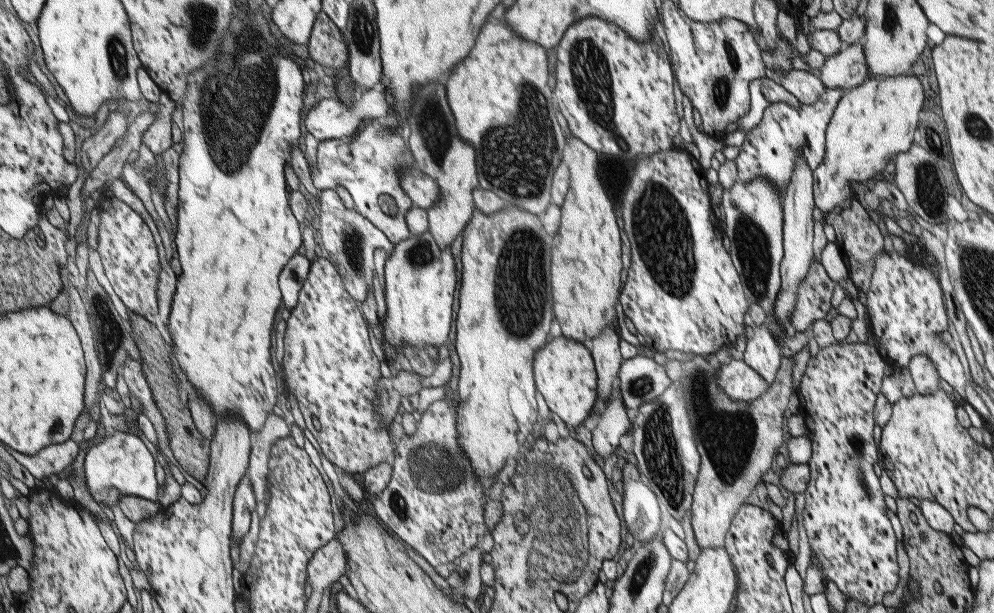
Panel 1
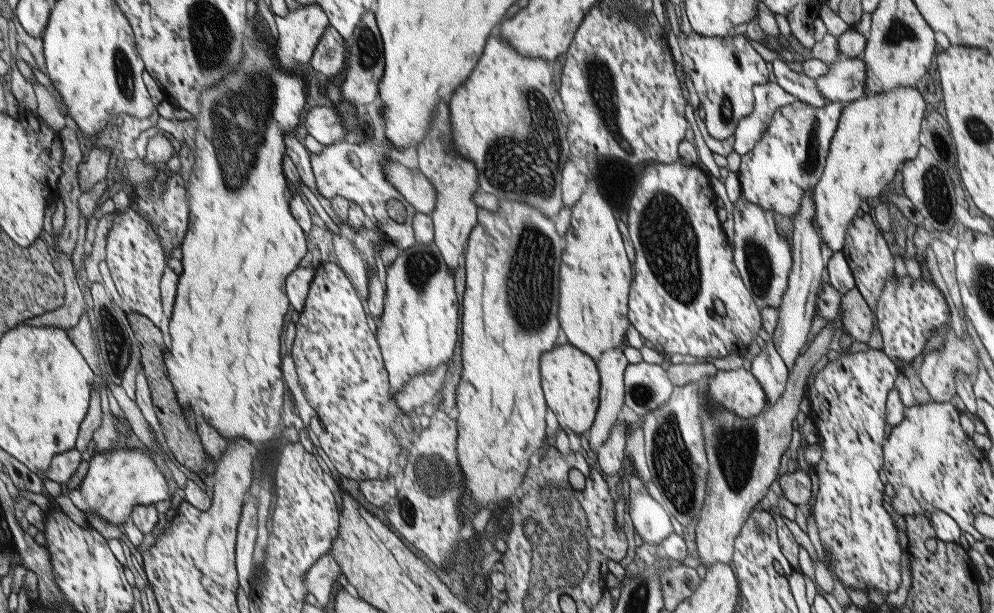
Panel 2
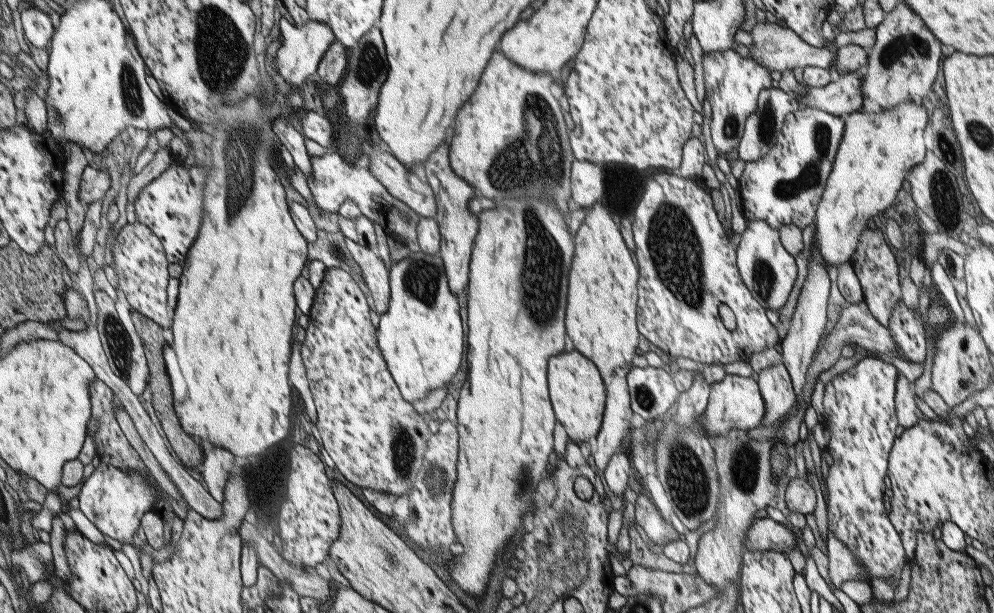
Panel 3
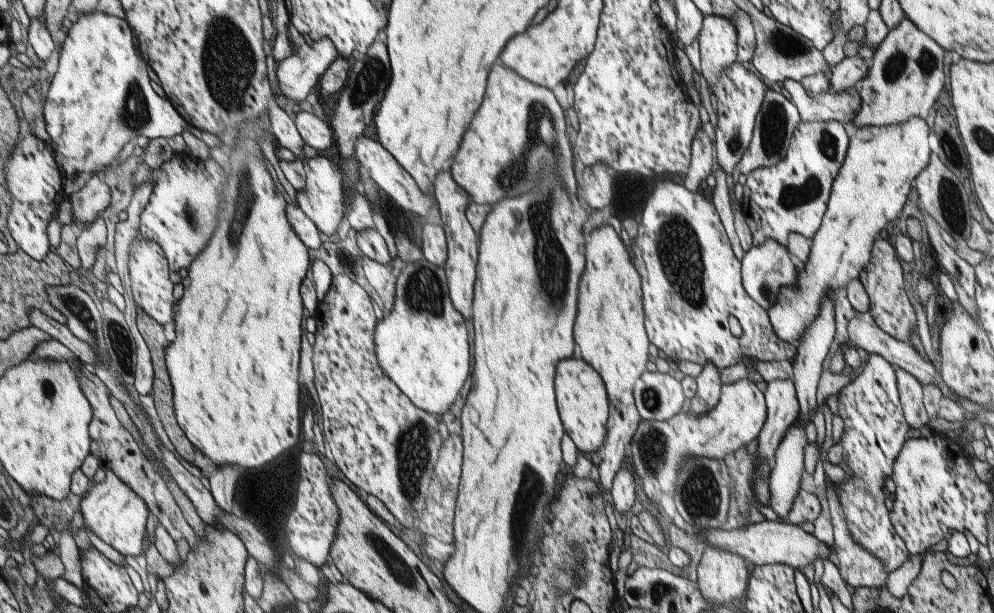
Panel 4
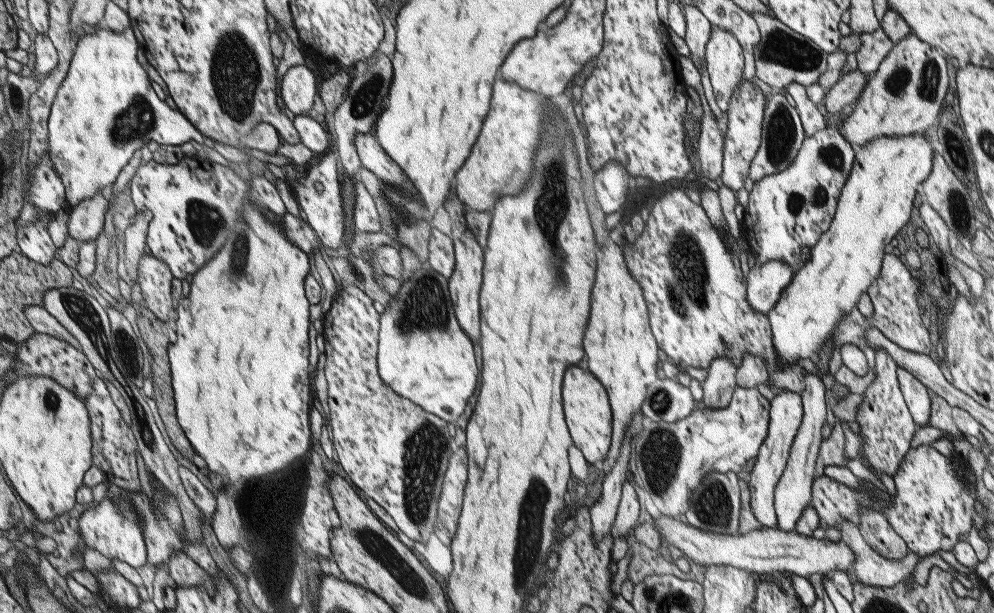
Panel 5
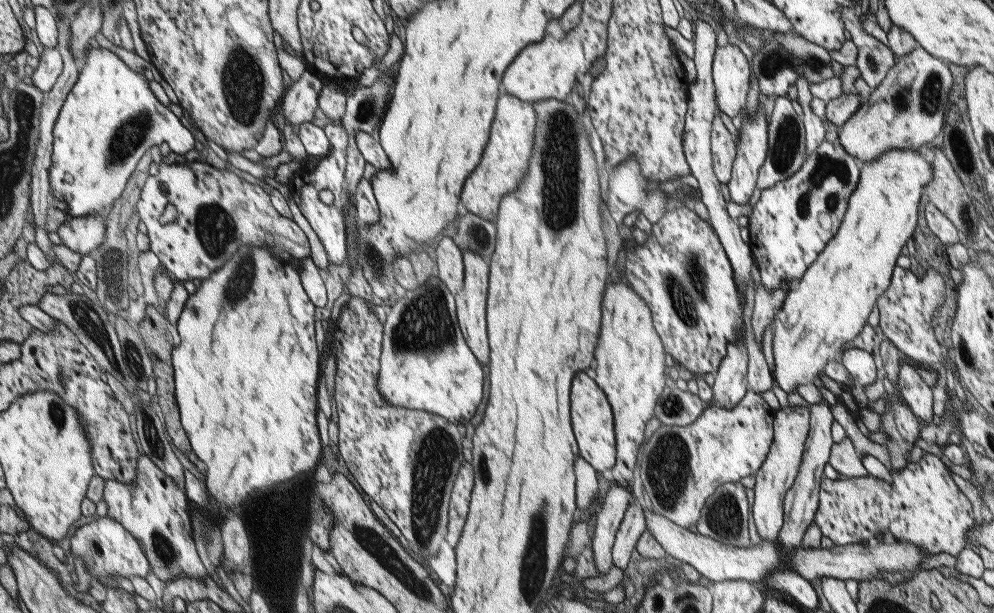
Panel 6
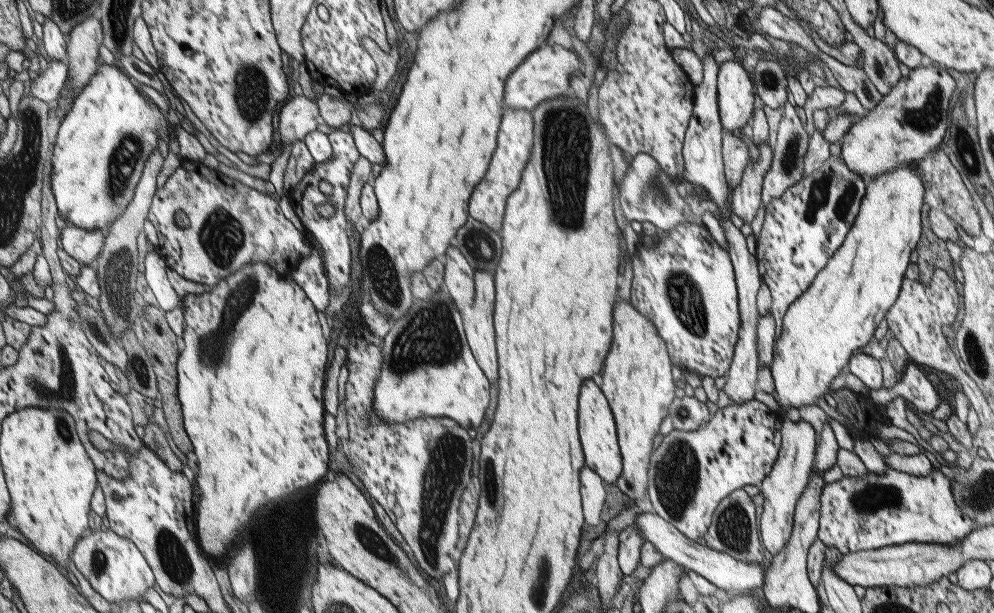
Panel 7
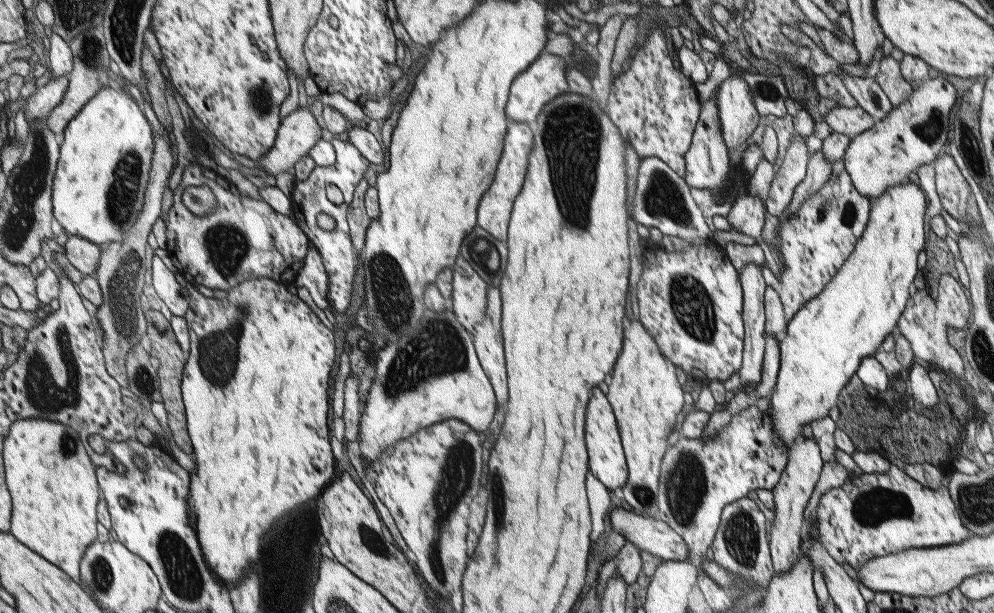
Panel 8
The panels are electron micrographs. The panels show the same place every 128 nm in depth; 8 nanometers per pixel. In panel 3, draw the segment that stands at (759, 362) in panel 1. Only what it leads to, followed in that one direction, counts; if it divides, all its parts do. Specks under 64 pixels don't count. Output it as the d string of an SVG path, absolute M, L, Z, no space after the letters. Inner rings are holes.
M776 363L760 370L757 384L765 402L765 415L761 425L772 426L796 405L798 398L791 376L783 363Z

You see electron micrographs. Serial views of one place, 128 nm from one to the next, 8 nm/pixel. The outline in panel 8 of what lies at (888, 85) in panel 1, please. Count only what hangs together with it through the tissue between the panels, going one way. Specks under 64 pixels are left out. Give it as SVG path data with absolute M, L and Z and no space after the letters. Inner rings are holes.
M910 181L890 187L890 190L872 199L871 203L874 208L870 207L870 228L864 228L862 238L858 239L850 258L846 259L830 283L826 283L826 288L802 305L788 321L787 332L779 342L780 371L770 396L769 414L778 437L787 449L798 436L803 436L803 425L821 420L829 414L828 410L836 404L838 392L846 387L852 374L858 372L862 359L874 354L886 334L892 334L892 328L898 323L910 297L910 284L914 283L914 275L920 266L919 254L924 250L925 212L928 207L925 192Z

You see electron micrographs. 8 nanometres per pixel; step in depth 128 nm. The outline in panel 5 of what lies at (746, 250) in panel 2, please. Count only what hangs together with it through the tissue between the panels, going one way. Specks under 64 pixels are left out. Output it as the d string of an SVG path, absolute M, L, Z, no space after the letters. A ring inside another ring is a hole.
M780 259L755 262L748 272L748 302L752 310L767 315L777 306L786 287L790 286L795 273L793 268Z

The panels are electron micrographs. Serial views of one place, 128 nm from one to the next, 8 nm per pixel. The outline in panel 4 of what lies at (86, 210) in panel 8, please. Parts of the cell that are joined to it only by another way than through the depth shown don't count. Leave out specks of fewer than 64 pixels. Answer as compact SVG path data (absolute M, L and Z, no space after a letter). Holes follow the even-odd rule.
M106 12L80 14L79 21L69 29L70 36L64 43L61 53L59 69L55 74L52 88L44 108L47 118L48 131L54 144L58 144L58 161L65 173L66 194L70 198L81 188L74 182L76 175L82 172L98 173L103 176L106 166L115 164L128 143L137 140L138 136L147 136L150 139L168 138L176 134L184 134L190 125L184 116L168 104L168 98L162 98L150 78L150 64L142 58L134 44L134 30L130 28L128 19L113 16Z

